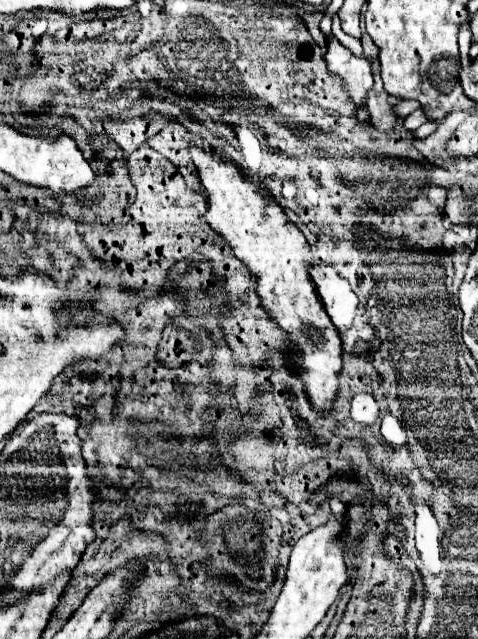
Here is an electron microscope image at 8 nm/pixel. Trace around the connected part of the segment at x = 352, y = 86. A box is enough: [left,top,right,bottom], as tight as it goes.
[326,36,372,106]

